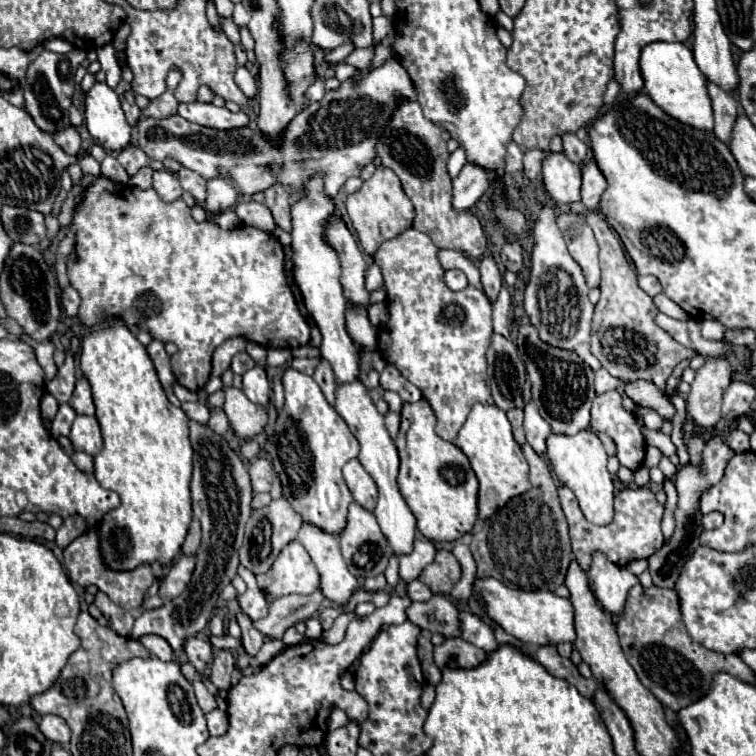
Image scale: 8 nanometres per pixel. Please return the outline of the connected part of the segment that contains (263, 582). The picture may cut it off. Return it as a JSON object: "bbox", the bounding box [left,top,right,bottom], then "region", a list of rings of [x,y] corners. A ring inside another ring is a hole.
{"bbox":[257,540,319,606],"region":[[[297,540],[281,550],[277,562],[265,574],[259,574],[257,582],[261,590],[269,590],[269,598],[265,598],[269,606],[285,594],[313,594],[313,590],[319,590],[319,574]]]}

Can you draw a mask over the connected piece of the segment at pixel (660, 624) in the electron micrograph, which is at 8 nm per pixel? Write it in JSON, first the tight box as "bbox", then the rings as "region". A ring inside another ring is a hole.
{"bbox":[617,584,755,712],"region":[[[641,584],[633,586],[629,590],[625,610],[617,620],[617,634],[621,640],[621,648],[629,664],[637,672],[641,684],[649,688],[659,702],[675,712],[699,700],[709,688],[715,672],[729,672],[739,680],[755,684],[753,672],[737,654],[713,652],[687,634],[675,590],[657,586],[643,588]]]}

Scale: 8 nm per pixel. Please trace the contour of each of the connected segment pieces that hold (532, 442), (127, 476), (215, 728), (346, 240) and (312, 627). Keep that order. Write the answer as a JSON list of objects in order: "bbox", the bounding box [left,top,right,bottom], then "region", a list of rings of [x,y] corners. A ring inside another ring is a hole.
[{"bbox":[523,402,551,456],"region":[[[529,402],[523,411],[523,427],[525,436],[527,436],[527,444],[529,444],[539,456],[543,456],[545,450],[547,450],[545,442],[547,442],[547,438],[549,438],[549,434],[551,434],[551,426],[541,418],[541,414],[537,412],[537,408],[535,408],[533,402]]]},{"bbox":[81,326,191,572],"region":[[[125,326],[103,328],[83,338],[81,370],[93,388],[93,402],[103,434],[103,450],[95,456],[97,482],[119,494],[121,504],[99,524],[103,566],[131,572],[141,564],[173,564],[191,524],[191,442],[187,414],[169,404],[153,362],[141,342]]]},{"bbox":[205,710,229,736],"region":[[[213,710],[213,712],[205,714],[205,718],[207,718],[207,726],[209,726],[209,734],[211,736],[221,736],[229,728],[227,714],[221,712],[221,710]]]},{"bbox":[325,216,369,306],"region":[[[333,216],[325,229],[325,238],[336,250],[341,262],[340,283],[343,295],[349,306],[369,306],[369,290],[365,288],[365,270],[367,264],[363,260],[363,254],[343,224],[341,218]]]},{"bbox":[305,616,321,640],"region":[[[313,616],[313,618],[309,618],[307,622],[307,632],[305,632],[305,640],[317,640],[317,638],[321,638],[321,622]]]}]

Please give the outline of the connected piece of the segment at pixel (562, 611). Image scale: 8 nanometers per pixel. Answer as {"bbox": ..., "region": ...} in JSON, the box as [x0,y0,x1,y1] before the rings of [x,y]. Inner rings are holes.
{"bbox":[473,578,575,646],"region":[[[495,578],[475,580],[473,588],[481,594],[481,600],[487,604],[487,614],[517,640],[529,646],[549,646],[561,642],[575,642],[575,626],[573,626],[573,606],[567,598],[559,598],[549,590],[511,590],[503,586]]]}

